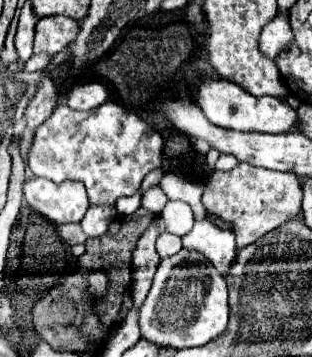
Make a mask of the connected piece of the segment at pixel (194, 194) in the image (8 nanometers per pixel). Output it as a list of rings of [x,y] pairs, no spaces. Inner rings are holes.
[[[165,173],[159,181],[159,187],[163,189],[163,193],[167,195],[169,200],[181,199],[185,203],[191,205],[193,213],[195,213],[195,219],[203,219],[207,213],[205,213],[205,207],[201,203],[201,195],[203,195],[203,183],[199,181],[191,181],[187,177],[181,177],[181,175],[171,175],[171,173]]]

